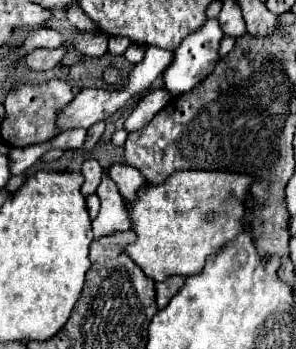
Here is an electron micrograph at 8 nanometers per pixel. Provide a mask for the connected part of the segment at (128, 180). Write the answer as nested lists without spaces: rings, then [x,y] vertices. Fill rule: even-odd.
[[[124,163],[112,165],[112,181],[118,185],[122,199],[128,203],[134,203],[138,199],[138,191],[146,187],[146,179],[142,177],[142,173]]]

